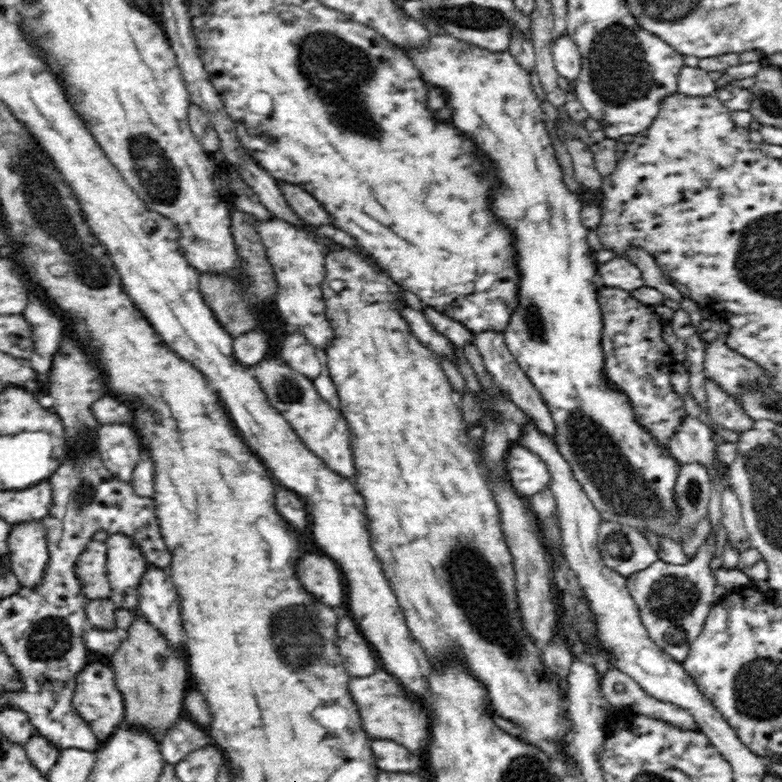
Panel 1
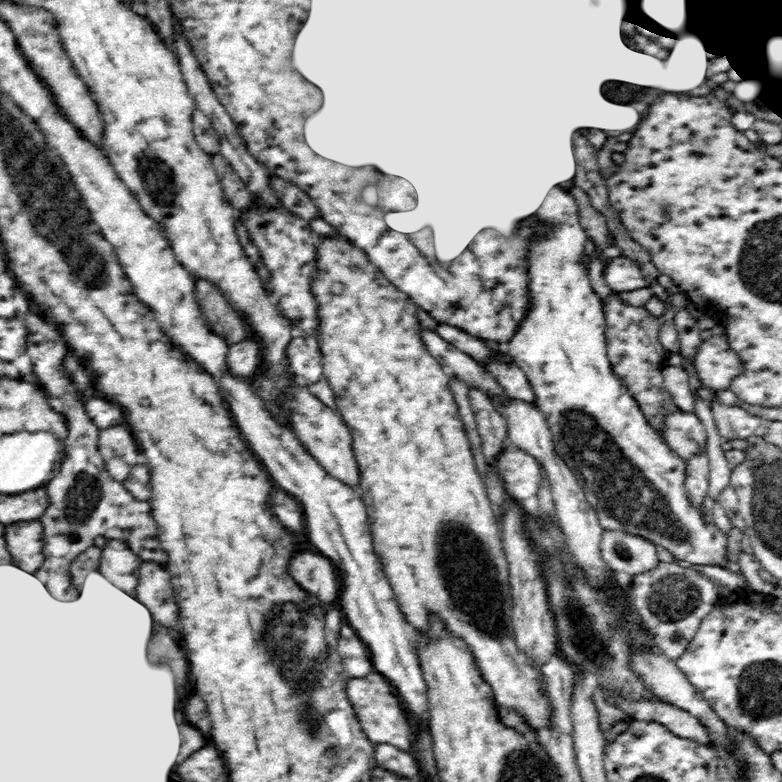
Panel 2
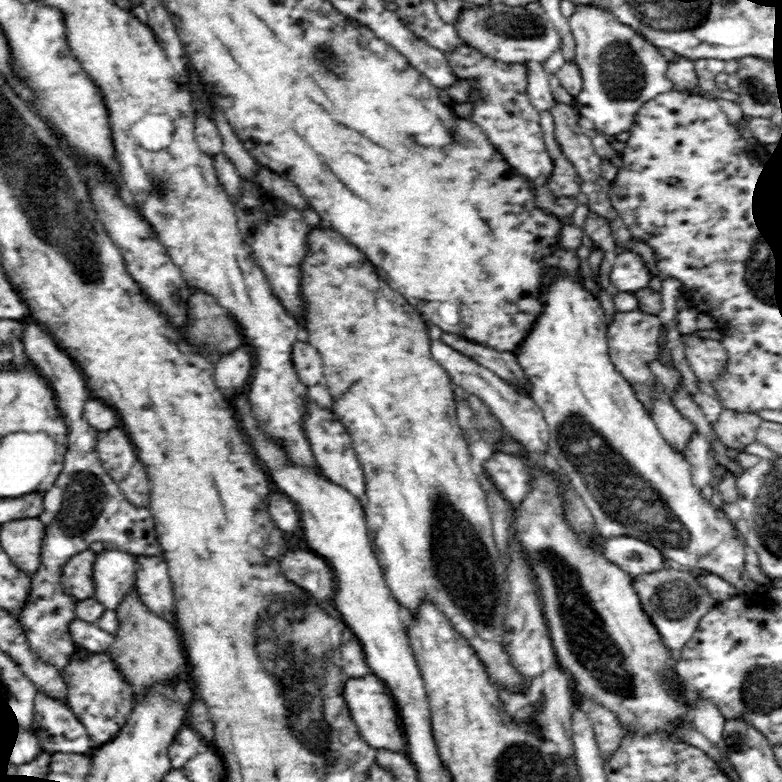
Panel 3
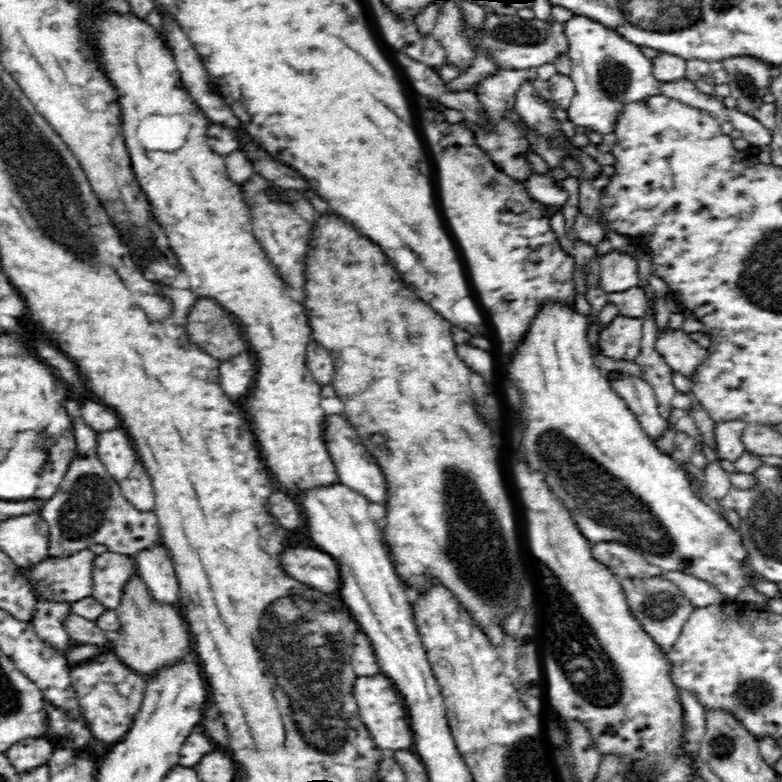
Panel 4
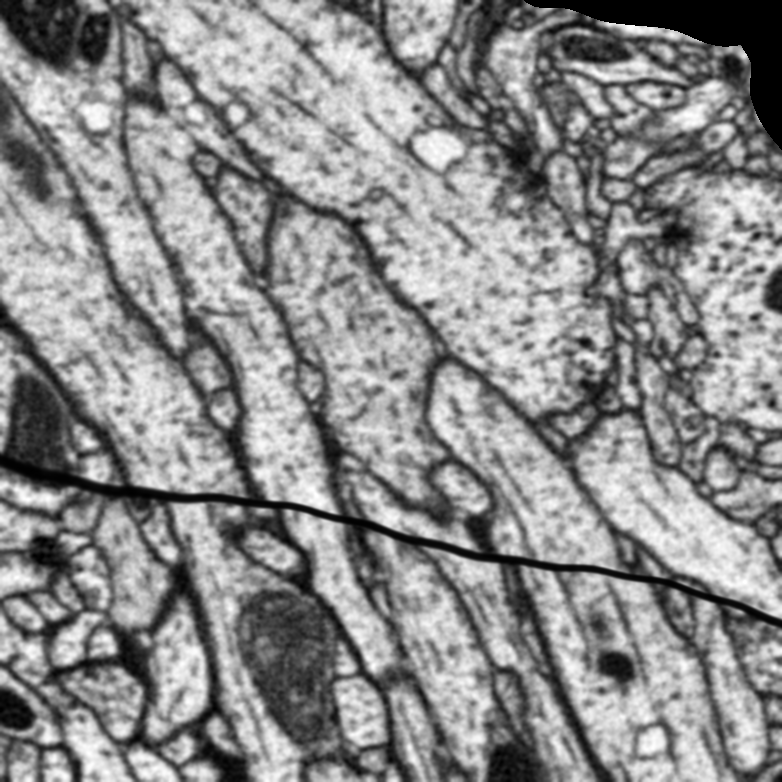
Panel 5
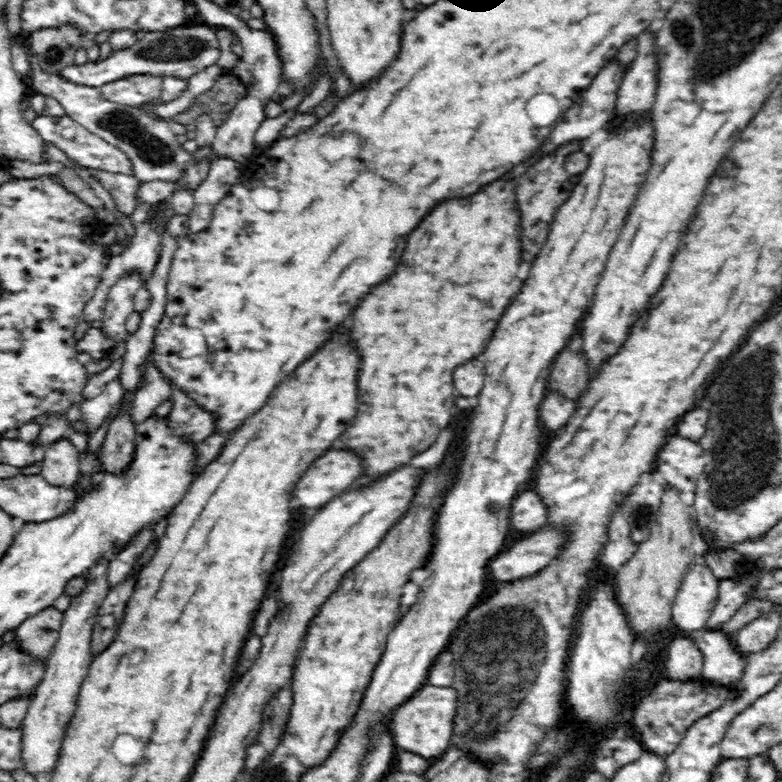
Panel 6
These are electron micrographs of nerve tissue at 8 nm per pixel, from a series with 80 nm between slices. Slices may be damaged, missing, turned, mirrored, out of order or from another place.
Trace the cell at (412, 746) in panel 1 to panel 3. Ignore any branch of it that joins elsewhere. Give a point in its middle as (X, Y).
(373, 711)

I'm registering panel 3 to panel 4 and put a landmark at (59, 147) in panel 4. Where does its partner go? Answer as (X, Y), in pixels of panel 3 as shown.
(55, 148)

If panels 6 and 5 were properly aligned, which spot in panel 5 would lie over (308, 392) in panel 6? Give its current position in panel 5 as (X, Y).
(471, 401)

